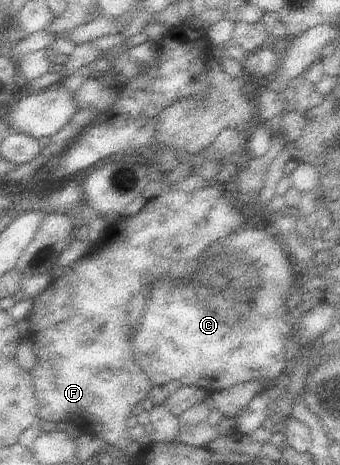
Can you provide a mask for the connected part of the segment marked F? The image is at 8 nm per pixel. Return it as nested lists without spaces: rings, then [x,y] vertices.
[[[211,185],[196,190],[175,189],[168,186],[155,197],[147,199],[138,212],[129,217],[120,216],[108,222],[105,234],[91,242],[86,254],[65,275],[33,299],[26,318],[29,322],[27,336],[34,341],[38,364],[29,373],[32,376],[39,418],[46,422],[69,422],[78,432],[92,433],[110,446],[124,448],[136,441],[126,420],[132,408],[144,400],[152,388],[151,382],[133,359],[132,330],[128,324],[128,306],[134,292],[142,286],[153,286],[165,275],[171,284],[180,284],[196,270],[198,258],[213,243],[234,233],[242,232],[248,225],[248,212],[244,212],[228,196],[228,190]]]

